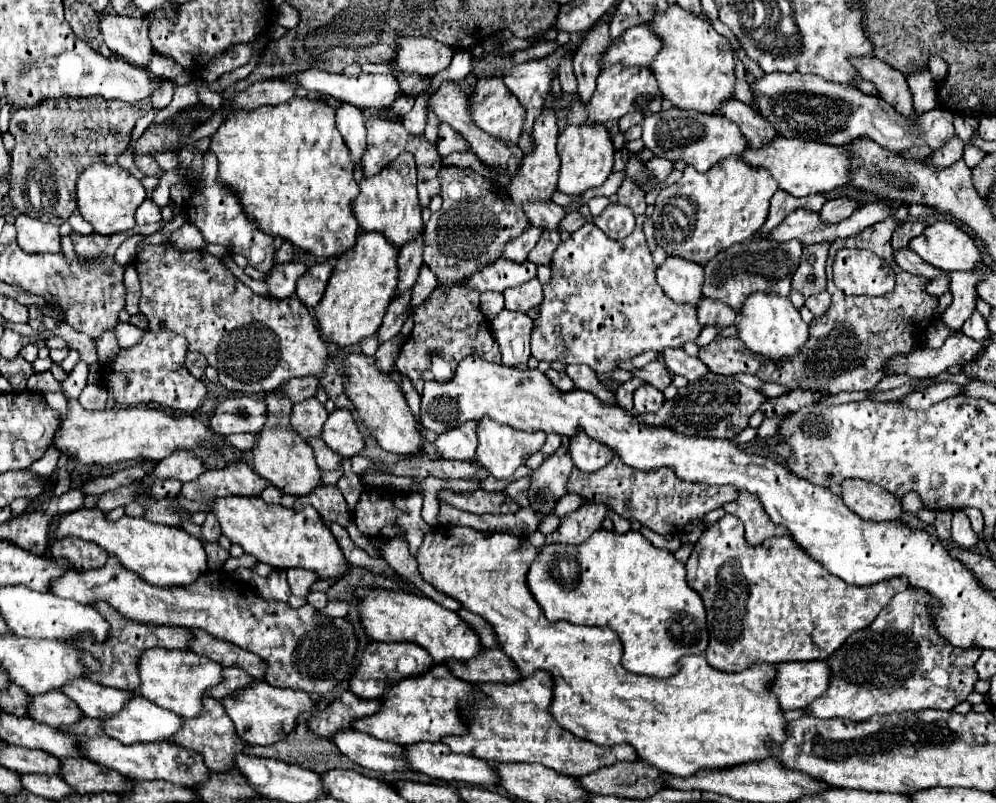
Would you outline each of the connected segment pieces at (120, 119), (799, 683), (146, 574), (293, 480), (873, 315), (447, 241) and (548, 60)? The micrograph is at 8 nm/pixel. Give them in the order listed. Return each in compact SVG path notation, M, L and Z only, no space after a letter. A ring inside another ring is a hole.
M150 100L142 104L116 104L104 110L70 110L70 108L46 108L44 104L36 108L18 108L10 120L10 134L16 138L16 146L12 150L12 190L10 200L14 208L30 218L50 222L54 226L64 224L70 214L76 210L76 178L94 162L114 164L116 156L128 148L132 128L138 118L152 110Z
M824 660L782 662L776 664L774 686L770 686L770 692L778 698L782 710L798 710L822 696L828 680L830 668L826 668Z
M80 508L62 516L56 536L78 536L86 542L102 546L108 552L108 556L116 558L124 568L136 572L142 580L154 586L186 586L208 570L206 552L198 538L190 536L182 528L154 524L144 518L122 516L120 520L112 522L98 508Z
M266 392L264 402L266 402L266 412L268 412L268 422L258 432L256 444L250 450L252 452L250 464L256 474L266 478L278 490L292 494L292 496L306 496L318 486L320 468L314 460L314 454L310 452L310 446L294 432L294 428L290 428L292 402L280 392Z
M890 218L878 222L874 228L866 228L866 232L862 232L860 236L834 240L826 262L826 280L828 280L826 290L832 298L832 304L822 316L810 322L810 338L796 356L770 360L770 374L768 374L770 380L764 382L776 382L790 390L798 390L798 388L810 390L822 396L838 394L838 392L854 392L854 390L874 392L876 384L888 376L886 364L894 356L906 356L920 344L918 342L920 332L936 320L938 298L926 292L928 286L926 276L914 276L894 266L890 238L896 226L898 220ZM858 242L870 242L870 250L876 256L880 256L882 260L892 260L892 270L896 272L896 288L886 296L858 298L858 296L846 296L844 292L836 290L832 282L832 262L834 262L832 258L840 248L858 248L860 246ZM930 302L932 302L932 312L930 312Z
M442 166L440 174L442 208L432 212L424 228L424 262L432 268L442 290L464 286L464 282L478 270L502 258L504 244L520 236L528 226L526 214L516 206L496 180L488 180L472 168Z
M570 46L558 48L554 54L540 58L540 60L530 60L524 64L516 64L514 68L510 68L502 80L508 86L508 90L518 96L518 100L522 102L522 106L526 108L526 120L524 120L524 130L522 136L518 140L518 146L524 152L532 150L532 140L530 140L530 130L534 120L542 114L544 108L544 100L548 96L550 90L550 82L556 76L556 68L562 60L562 56L572 50Z

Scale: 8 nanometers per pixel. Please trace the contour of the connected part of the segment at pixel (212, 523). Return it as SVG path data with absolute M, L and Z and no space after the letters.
M208 514L206 522L202 524L202 540L204 542L218 542L218 538L220 538L220 524L212 514Z

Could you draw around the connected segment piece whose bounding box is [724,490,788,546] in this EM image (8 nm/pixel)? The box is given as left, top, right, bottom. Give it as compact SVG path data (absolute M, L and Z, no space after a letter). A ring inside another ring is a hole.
M740 492L740 498L736 502L730 502L724 506L724 510L728 514L738 516L744 526L746 526L746 540L748 544L762 544L766 538L772 536L784 536L788 530L784 526L774 524L768 514L764 512L758 496L750 494L750 492Z

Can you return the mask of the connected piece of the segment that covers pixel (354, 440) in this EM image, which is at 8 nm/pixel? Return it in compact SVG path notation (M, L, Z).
M336 408L328 416L326 424L322 426L322 440L342 458L352 458L360 454L364 448L362 434L356 430L356 422L352 414L344 408Z

